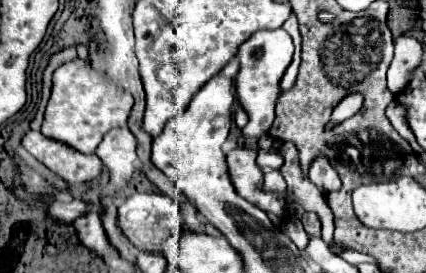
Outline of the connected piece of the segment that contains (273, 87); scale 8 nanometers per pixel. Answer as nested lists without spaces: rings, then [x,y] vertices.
[[[261,30],[237,48],[237,58],[239,58],[239,72],[235,76],[235,90],[239,104],[249,116],[249,124],[243,128],[243,134],[261,136],[273,124],[275,102],[281,94],[279,82],[293,58],[293,40],[285,30]]]

